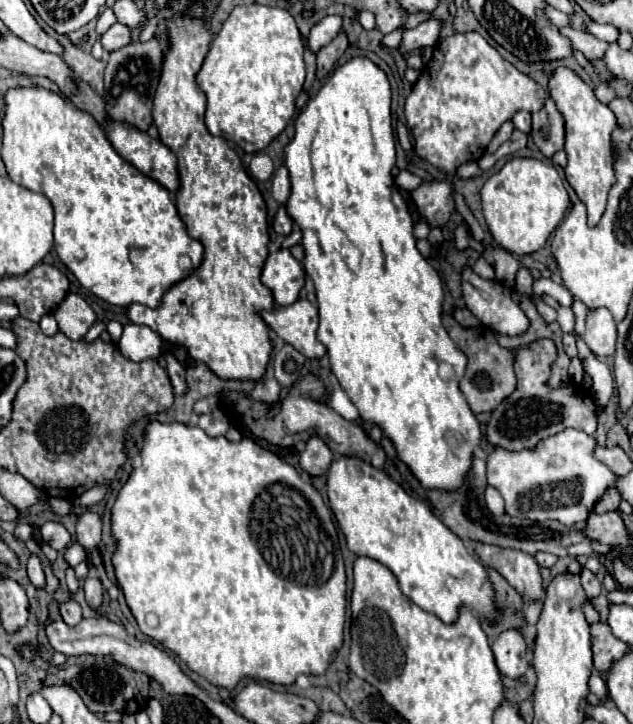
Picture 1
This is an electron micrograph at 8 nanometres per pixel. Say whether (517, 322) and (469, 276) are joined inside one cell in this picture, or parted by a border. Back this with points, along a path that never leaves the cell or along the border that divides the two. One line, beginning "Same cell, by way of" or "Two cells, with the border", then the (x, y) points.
Same cell, by way of (513, 310)

